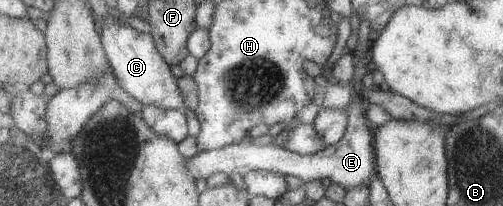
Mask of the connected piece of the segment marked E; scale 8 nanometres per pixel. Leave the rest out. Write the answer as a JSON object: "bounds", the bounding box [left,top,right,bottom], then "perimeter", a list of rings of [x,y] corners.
{"bounds":[185,53,375,190],"perimeter":[[[355,53],[355,73],[350,83],[354,93],[351,104],[345,109],[347,111],[347,126],[340,141],[326,146],[323,150],[312,155],[300,155],[282,146],[275,146],[270,143],[264,146],[257,146],[249,142],[245,137],[237,144],[228,144],[221,148],[211,150],[197,151],[194,155],[187,158],[185,168],[188,175],[195,182],[196,179],[206,179],[210,174],[222,172],[227,176],[232,174],[243,175],[250,170],[266,170],[284,175],[293,175],[305,182],[314,179],[328,179],[335,184],[341,185],[345,190],[358,186],[368,187],[371,174],[375,174],[375,157],[373,154],[373,144],[368,140],[367,120],[365,118],[366,105],[364,99],[359,93],[362,87],[361,79],[365,71],[368,70],[368,54],[365,54],[363,60],[359,60]]]}

